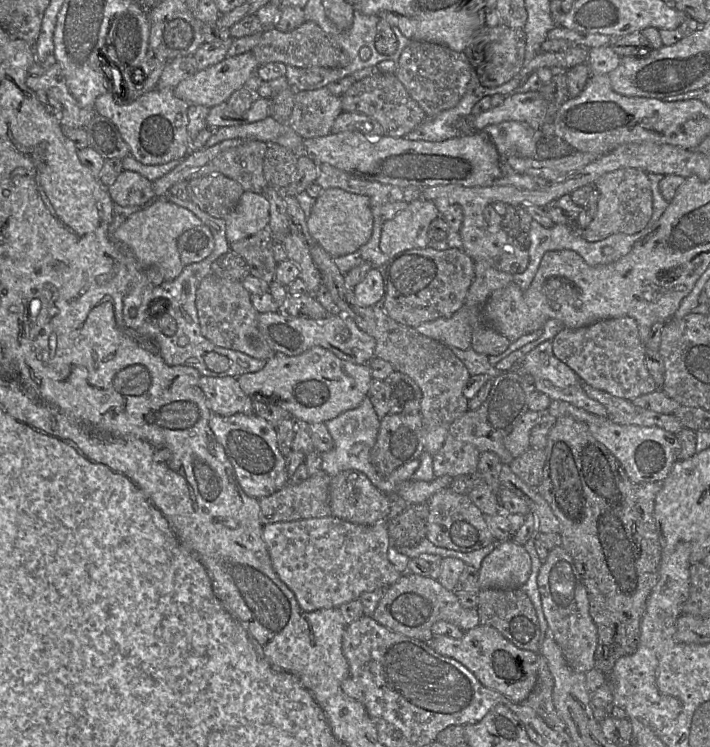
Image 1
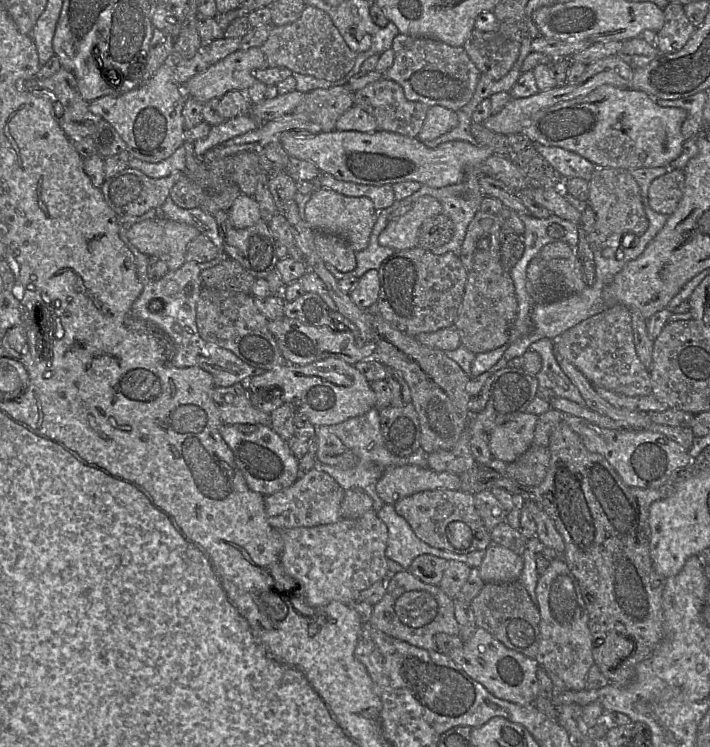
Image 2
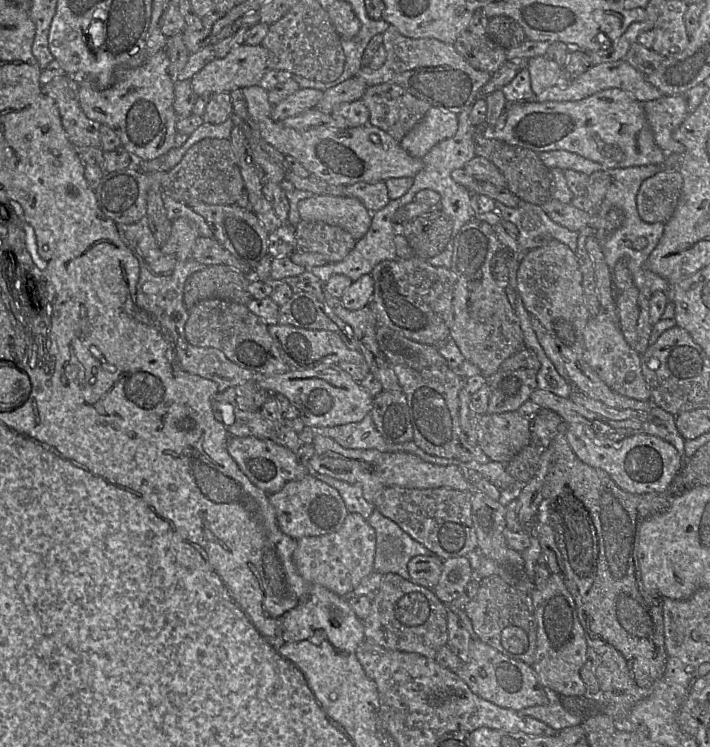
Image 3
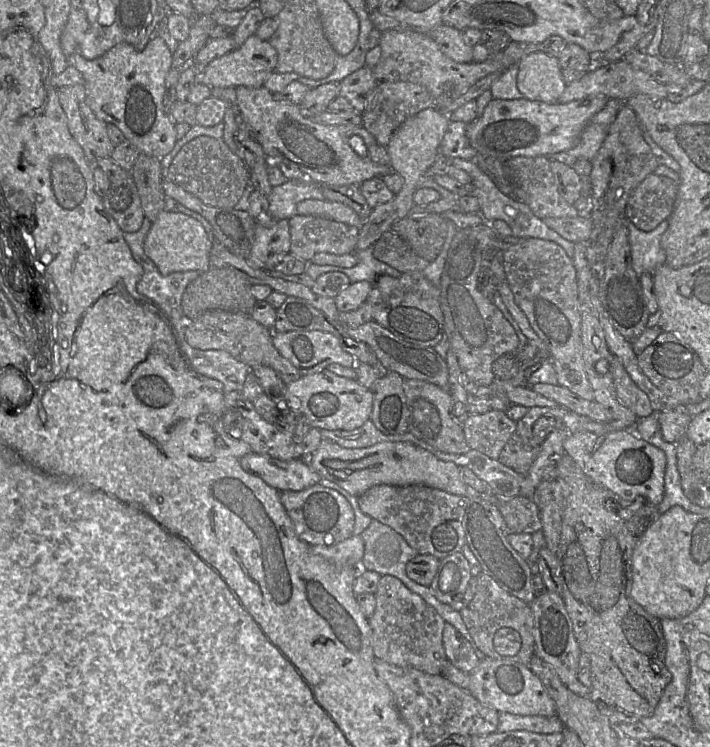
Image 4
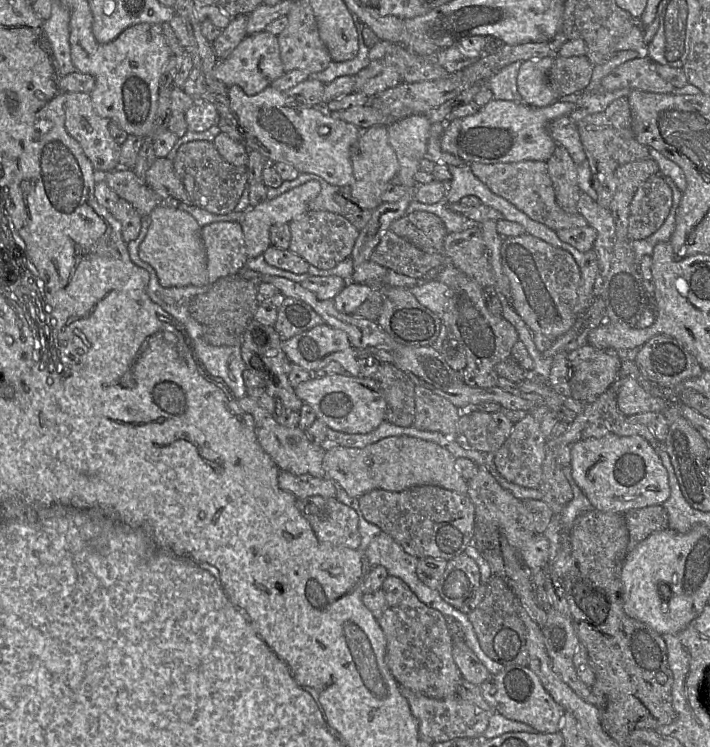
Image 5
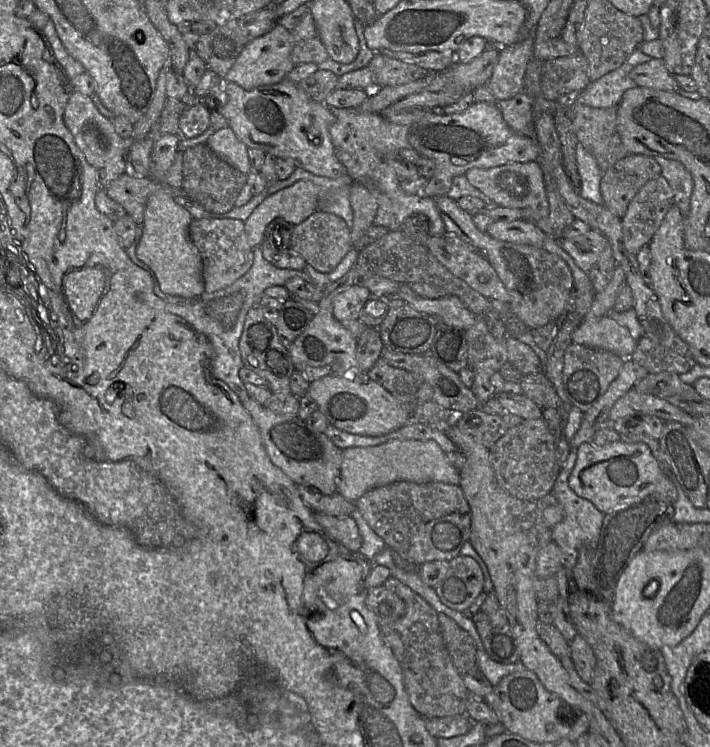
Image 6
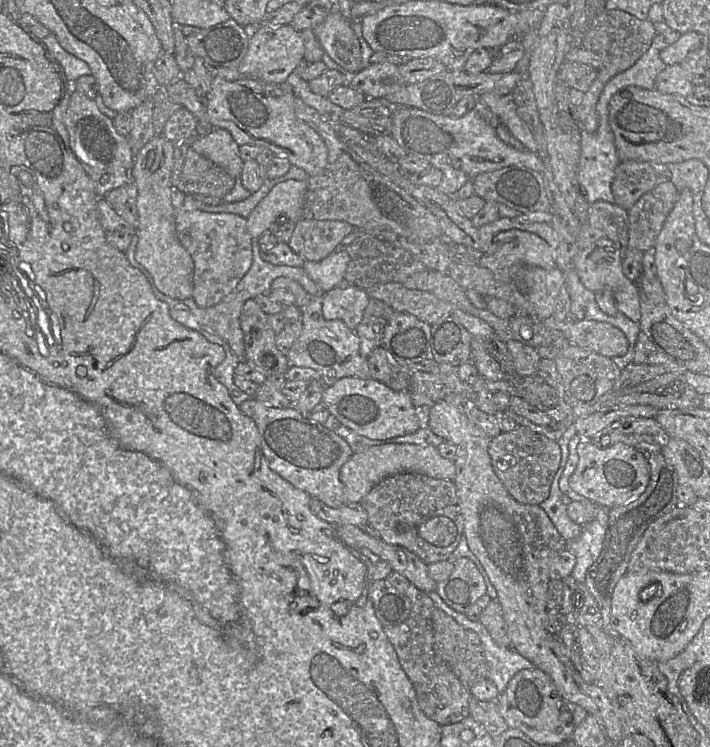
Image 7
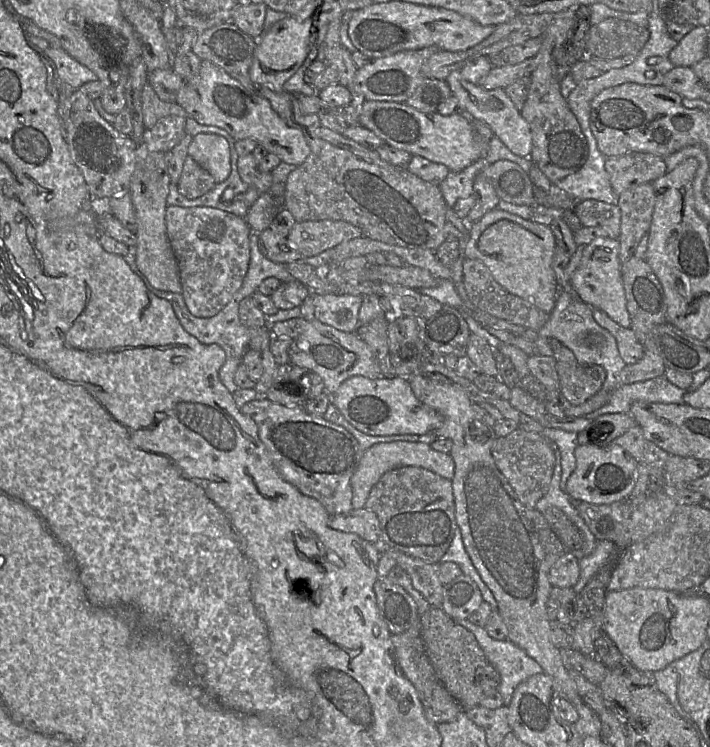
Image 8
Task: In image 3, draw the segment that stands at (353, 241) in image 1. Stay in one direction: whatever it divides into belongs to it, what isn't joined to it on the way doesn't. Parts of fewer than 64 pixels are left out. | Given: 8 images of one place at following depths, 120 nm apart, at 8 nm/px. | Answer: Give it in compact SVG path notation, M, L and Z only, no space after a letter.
M315 195L299 203L302 220L324 222L348 231L357 241L368 232L372 213L354 197Z

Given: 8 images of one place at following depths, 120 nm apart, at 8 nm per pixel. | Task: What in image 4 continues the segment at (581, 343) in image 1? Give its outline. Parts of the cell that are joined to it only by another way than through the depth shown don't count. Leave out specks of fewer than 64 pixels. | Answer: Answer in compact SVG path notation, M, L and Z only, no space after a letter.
M615 355L612 364L608 364L608 373L613 376L616 394L623 406L630 409L638 418L650 416L655 412L646 393L633 382Z

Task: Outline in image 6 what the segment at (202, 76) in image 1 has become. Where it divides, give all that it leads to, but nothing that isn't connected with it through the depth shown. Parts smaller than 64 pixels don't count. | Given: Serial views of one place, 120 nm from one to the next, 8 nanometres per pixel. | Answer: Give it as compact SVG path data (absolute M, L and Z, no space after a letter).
M276 24L266 34L247 43L223 80L233 82L244 90L272 85L282 81L295 67L291 60L292 35L283 26Z

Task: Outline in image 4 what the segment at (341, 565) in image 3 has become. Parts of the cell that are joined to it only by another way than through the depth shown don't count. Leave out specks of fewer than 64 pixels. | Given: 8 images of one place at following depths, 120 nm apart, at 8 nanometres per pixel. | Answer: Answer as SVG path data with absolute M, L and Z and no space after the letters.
M351 535L347 539L331 546L310 545L313 554L323 557L337 565L360 567L364 554L361 535Z

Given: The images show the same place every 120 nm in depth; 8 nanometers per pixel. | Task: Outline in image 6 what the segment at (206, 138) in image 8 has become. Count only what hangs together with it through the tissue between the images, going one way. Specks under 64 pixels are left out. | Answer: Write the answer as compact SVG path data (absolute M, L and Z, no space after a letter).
M230 127L216 130L205 143L219 158L242 173L248 174L251 166L248 147L240 141Z

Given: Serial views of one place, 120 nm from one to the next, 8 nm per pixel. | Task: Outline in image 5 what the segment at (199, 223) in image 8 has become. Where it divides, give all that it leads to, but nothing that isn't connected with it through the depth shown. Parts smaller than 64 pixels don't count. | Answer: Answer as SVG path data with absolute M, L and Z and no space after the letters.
M213 222L201 228L207 255L208 282L239 273L248 256L242 226L238 222Z

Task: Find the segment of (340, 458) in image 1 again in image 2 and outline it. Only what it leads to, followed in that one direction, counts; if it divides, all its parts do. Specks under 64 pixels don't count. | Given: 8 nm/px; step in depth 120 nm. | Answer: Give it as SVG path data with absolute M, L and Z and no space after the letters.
M375 407L363 415L349 418L341 423L328 426L328 428L356 455L358 459L357 464L354 467L342 469L337 466L317 463L314 468L329 474L344 490L353 488L362 489L371 497L373 511L376 513L385 504L377 494L376 485L387 468L409 464L421 467L428 466L428 454L421 447L407 457L396 456L387 449L381 431L379 410Z

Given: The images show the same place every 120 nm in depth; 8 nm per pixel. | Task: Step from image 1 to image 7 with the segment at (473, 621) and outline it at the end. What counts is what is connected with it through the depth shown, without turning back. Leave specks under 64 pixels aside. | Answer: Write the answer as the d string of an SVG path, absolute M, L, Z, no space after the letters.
M391 571L384 580L411 601L409 616L400 624L385 627L384 633L394 647L402 669L413 684L420 709L440 726L462 721L469 716L471 692L462 685L434 650L432 627L434 602L425 592L419 590L406 577L395 571Z

